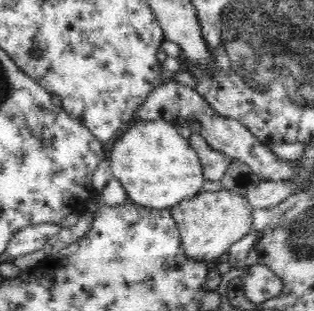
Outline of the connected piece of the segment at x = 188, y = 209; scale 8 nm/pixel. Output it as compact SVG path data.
M223 188L215 192L203 190L170 210L179 229L184 254L206 263L227 253L231 244L243 239L251 229L253 207L246 197L236 191Z

